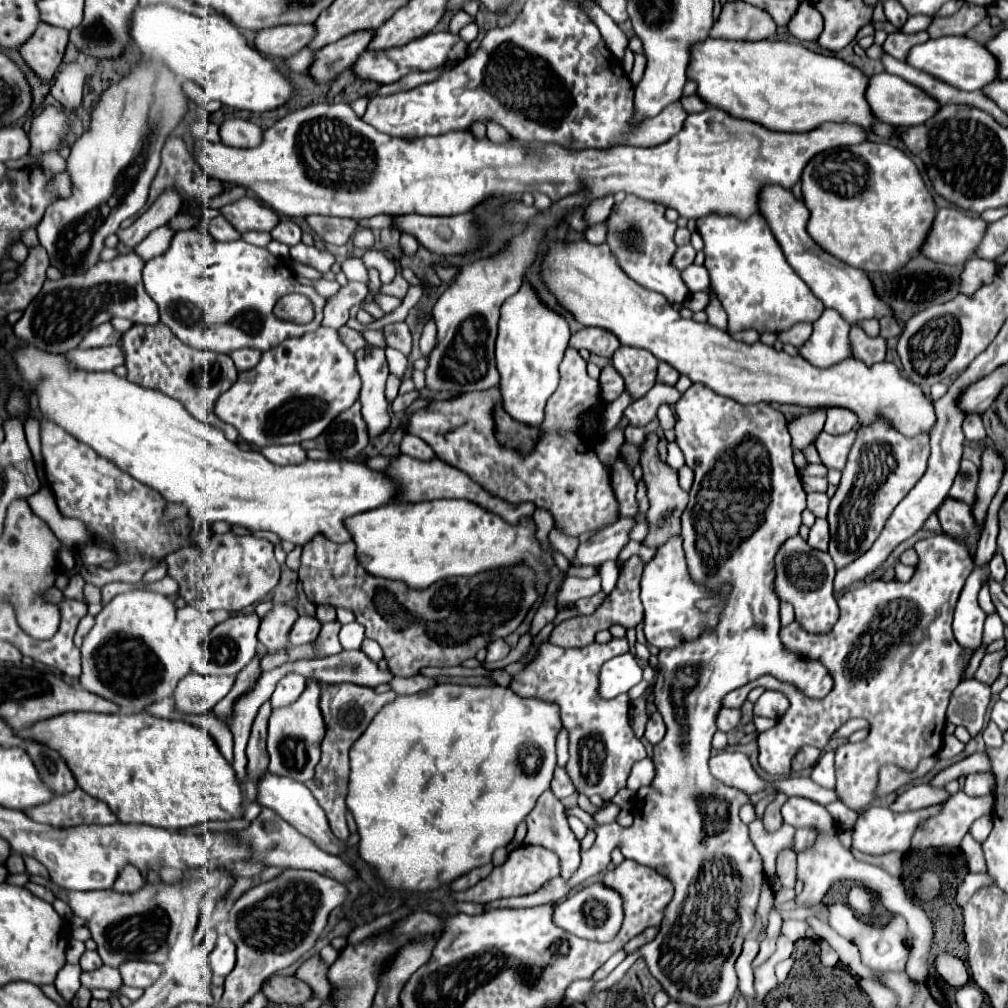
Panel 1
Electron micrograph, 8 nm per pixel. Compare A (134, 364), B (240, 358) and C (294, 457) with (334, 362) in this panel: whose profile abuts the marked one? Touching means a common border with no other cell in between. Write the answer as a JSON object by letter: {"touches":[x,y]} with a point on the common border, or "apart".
{"A":{"touches":[220,417]},"B":{"touches":[253,366]},"C":{"touches":[280,445]}}

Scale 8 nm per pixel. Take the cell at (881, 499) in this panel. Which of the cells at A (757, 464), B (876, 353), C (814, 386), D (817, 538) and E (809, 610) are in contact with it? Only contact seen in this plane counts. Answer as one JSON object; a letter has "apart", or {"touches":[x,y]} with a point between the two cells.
{"A":"apart","B":"apart","C":{"touches":[895,428]},"D":{"touches":[829,534]},"E":{"touches":[832,559]}}

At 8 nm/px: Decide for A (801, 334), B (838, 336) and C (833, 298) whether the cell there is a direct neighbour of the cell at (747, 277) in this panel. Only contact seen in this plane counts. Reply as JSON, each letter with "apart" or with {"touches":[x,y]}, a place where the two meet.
{"A":{"touches":[793,325]},"B":{"touches":[819,316]},"C":{"touches":[789,263]}}

